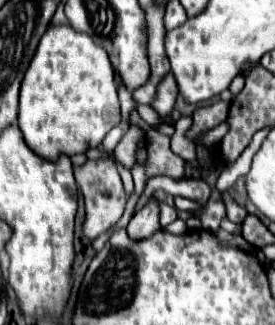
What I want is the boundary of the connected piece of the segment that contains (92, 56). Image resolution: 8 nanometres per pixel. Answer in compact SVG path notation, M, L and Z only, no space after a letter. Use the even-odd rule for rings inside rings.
M50 26L38 44L38 50L24 74L20 88L18 128L22 130L28 148L46 160L56 160L62 154L86 154L88 148L100 146L104 136L114 126L118 126L120 120L122 114L118 90L114 84L114 68L106 50L102 50L102 46L98 46L90 36L72 30L72 26Z

